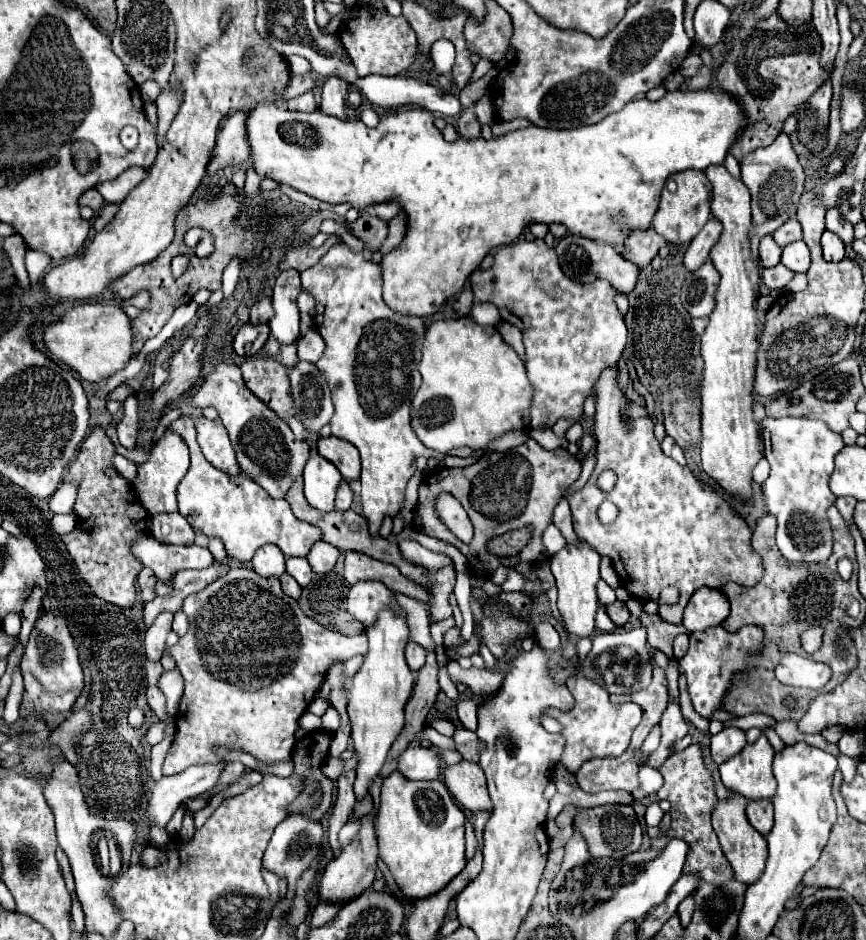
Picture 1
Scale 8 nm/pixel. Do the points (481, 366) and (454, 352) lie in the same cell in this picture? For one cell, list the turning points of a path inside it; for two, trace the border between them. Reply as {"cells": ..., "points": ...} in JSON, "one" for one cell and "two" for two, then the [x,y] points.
{"cells":"one","points":[[461,349]]}

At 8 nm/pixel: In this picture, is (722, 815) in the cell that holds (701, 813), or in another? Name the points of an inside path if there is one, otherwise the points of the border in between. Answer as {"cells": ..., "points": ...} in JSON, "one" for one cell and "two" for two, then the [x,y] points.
{"cells":"two","points":[[718,798],[717,804],[712,810],[712,826],[719,838],[721,849],[733,868],[734,878]]}

